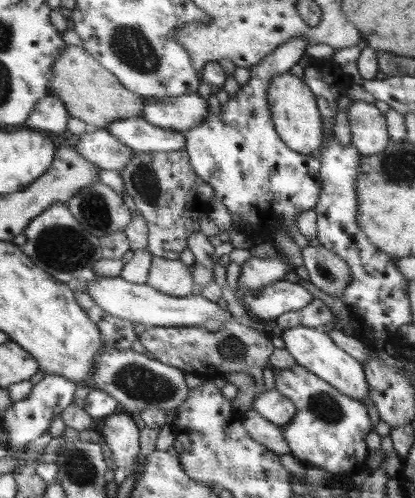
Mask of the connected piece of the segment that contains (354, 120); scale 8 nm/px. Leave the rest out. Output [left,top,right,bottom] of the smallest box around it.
[347,100,392,156]

